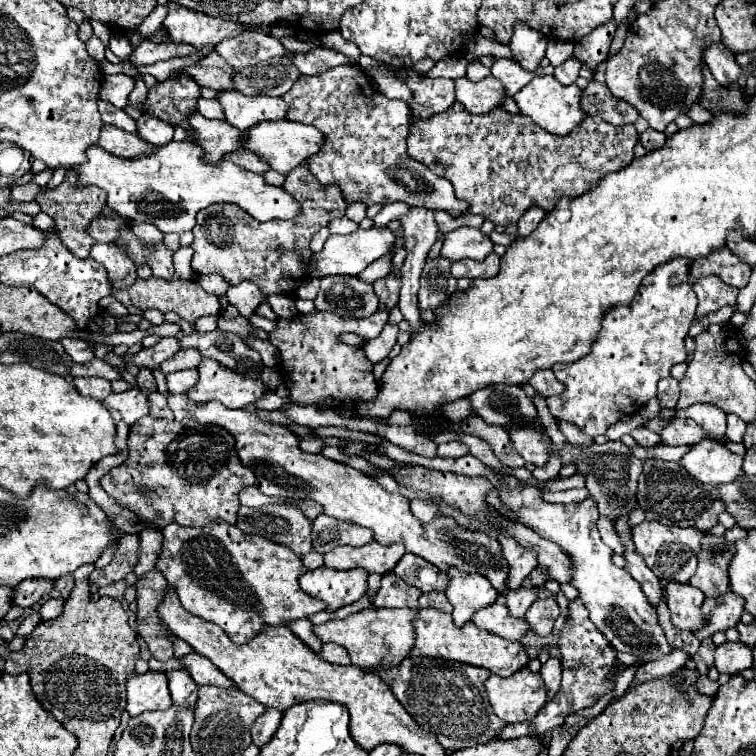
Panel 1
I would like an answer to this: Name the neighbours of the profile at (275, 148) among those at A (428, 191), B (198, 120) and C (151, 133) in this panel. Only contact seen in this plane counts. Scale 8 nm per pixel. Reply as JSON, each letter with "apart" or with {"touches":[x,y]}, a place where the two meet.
{"A":{"touches":[313,127]},"B":{"touches":[242,139]},"C":"apart"}

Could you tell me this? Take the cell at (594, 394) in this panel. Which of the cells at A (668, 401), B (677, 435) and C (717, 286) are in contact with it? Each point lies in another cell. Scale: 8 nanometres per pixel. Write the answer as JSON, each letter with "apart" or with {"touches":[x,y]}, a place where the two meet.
{"A":{"touches":[657,383]},"B":"apart","C":{"touches":[696,300]}}

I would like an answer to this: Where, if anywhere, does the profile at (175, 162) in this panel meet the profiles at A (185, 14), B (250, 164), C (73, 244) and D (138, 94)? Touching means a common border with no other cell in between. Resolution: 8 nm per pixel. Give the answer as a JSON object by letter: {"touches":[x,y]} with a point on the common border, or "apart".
{"A":"apart","B":{"touches":[242,167]},"C":{"touches":[88,186]},"D":"apart"}

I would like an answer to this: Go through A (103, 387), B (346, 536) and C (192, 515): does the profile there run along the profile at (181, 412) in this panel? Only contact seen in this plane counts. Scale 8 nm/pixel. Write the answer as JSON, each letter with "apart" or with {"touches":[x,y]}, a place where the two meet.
{"A":"apart","B":{"touches":[352,522]},"C":{"touches":[230,434]}}

